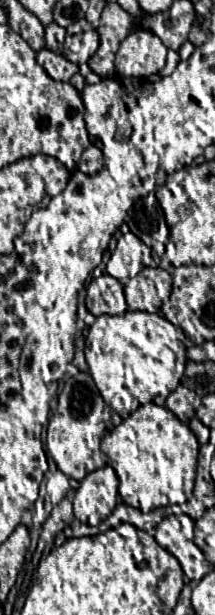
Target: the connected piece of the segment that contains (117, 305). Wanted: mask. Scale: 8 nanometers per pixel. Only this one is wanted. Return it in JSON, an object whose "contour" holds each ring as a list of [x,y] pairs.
{"contour":[[[102,274],[94,278],[88,286],[86,296],[86,308],[94,314],[124,314],[126,312],[126,300],[122,284],[112,278],[110,274]]]}

